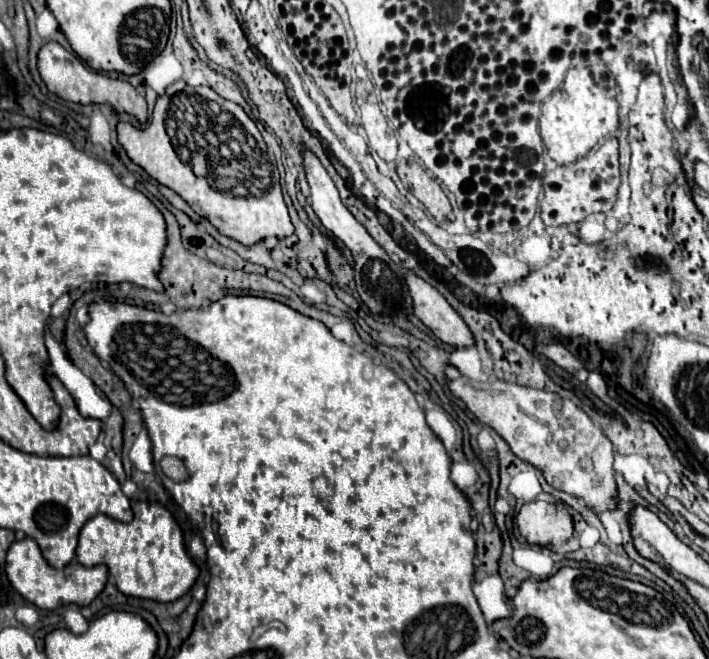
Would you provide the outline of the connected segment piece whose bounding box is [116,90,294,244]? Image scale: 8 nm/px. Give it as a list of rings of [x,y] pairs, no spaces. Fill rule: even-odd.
[[[178,90],[176,94],[164,94],[156,100],[152,120],[146,128],[134,128],[128,122],[118,122],[118,142],[128,152],[130,160],[138,166],[142,166],[152,178],[156,178],[160,184],[172,188],[178,192],[196,214],[208,218],[222,234],[242,242],[242,244],[256,244],[266,236],[284,238],[294,232],[288,208],[282,198],[278,170],[272,160],[262,162],[260,160],[260,174],[246,172],[242,178],[222,178],[222,184],[212,184],[208,178],[196,176],[190,164],[184,164],[178,156],[178,148],[186,146],[186,136],[178,136],[176,122],[186,122],[188,106],[202,106],[204,98],[196,92]]]

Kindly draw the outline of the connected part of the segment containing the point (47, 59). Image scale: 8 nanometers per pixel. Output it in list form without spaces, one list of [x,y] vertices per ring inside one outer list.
[[[46,42],[38,50],[38,72],[44,80],[44,84],[48,86],[48,90],[52,94],[60,96],[62,100],[70,100],[70,102],[78,102],[78,104],[112,104],[118,112],[128,112],[128,114],[136,116],[140,122],[146,122],[146,116],[148,116],[146,100],[132,84],[86,68],[74,52],[68,52],[58,42]]]

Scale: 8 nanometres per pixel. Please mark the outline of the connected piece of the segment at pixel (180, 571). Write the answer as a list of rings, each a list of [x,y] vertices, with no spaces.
[[[136,501],[132,511],[133,520],[128,524],[104,514],[88,520],[80,532],[76,558],[84,566],[106,564],[122,594],[150,598],[156,602],[174,602],[192,588],[200,574],[186,550],[182,528],[158,502]]]

